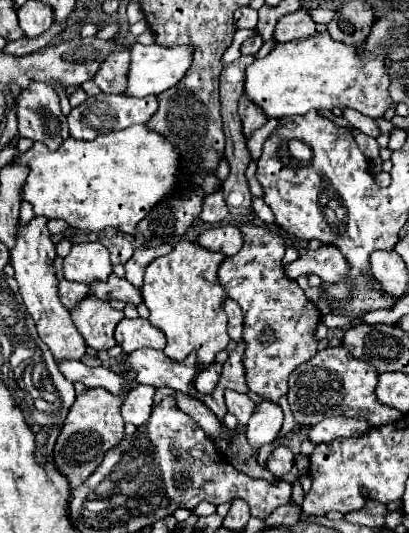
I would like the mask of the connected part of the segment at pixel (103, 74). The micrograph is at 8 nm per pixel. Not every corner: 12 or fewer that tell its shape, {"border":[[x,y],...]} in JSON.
{"border":[[117,49],[93,79],[103,93],[125,95],[129,53]]}

